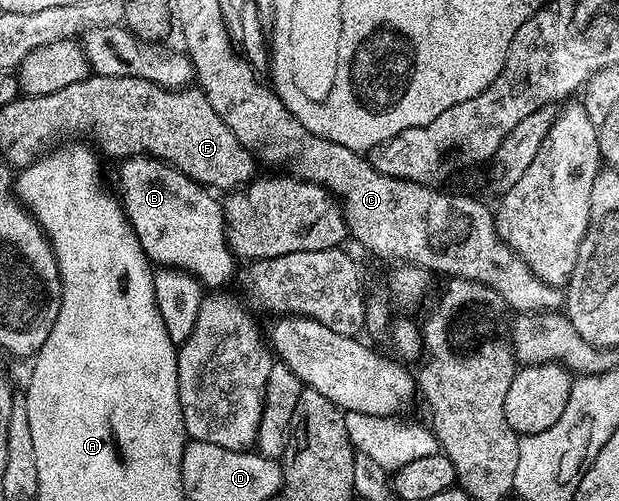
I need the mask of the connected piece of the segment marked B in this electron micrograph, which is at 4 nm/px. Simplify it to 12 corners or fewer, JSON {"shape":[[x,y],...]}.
{"shape":[[162,159],[118,167],[152,264],[223,289],[237,259],[222,202]]}

